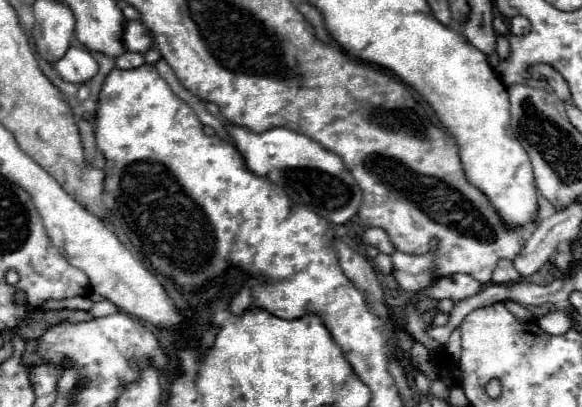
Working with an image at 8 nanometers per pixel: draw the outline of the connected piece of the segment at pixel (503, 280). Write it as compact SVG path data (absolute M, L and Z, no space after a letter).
M501 259L493 271L493 283L511 285L511 283L519 283L519 281L523 281L523 277L519 277L519 273L515 273L515 265L511 265L509 259Z

